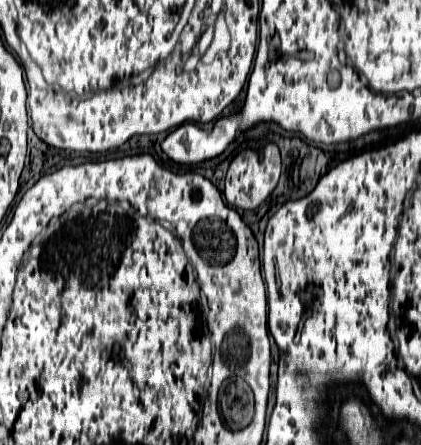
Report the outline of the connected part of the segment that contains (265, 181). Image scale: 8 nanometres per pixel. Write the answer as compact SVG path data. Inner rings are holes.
M267 143L263 151L243 149L231 159L231 165L225 175L225 199L233 209L257 209L277 187L281 175L281 153L275 143Z

